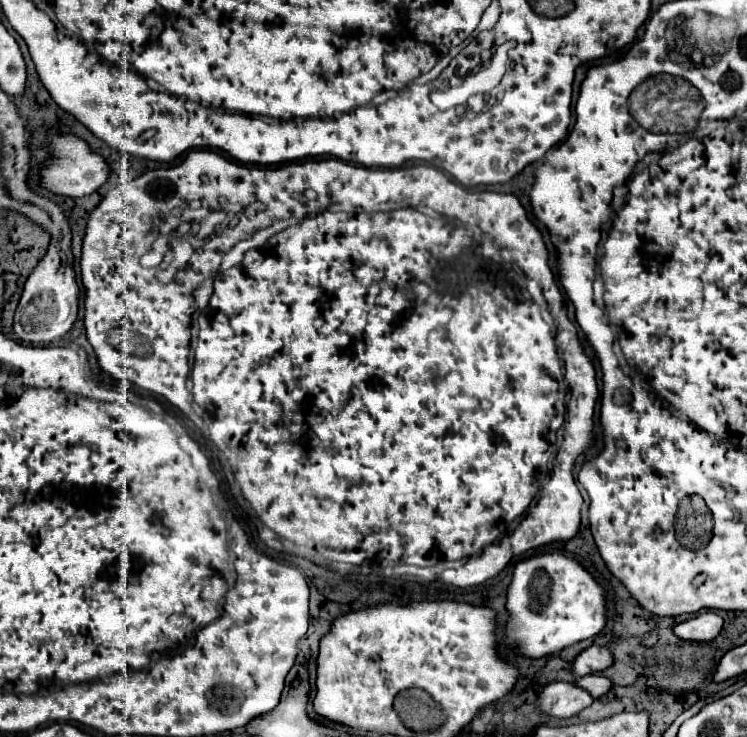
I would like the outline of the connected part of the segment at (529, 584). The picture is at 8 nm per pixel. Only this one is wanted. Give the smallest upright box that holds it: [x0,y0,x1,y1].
[506,553,606,659]

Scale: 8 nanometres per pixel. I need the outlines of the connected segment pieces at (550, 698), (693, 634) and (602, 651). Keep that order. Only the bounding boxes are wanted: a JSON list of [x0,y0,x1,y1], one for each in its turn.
[[538,683,594,717],[674,611,722,641],[572,645,612,677]]

